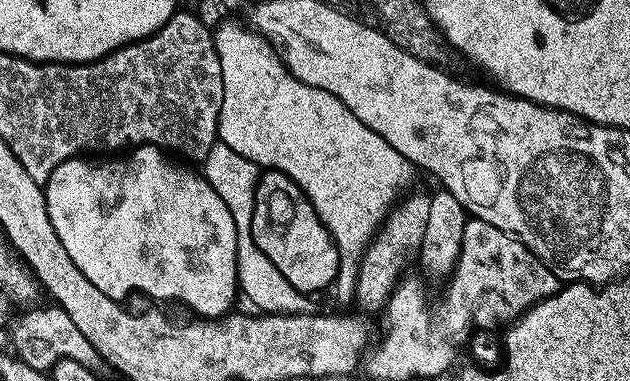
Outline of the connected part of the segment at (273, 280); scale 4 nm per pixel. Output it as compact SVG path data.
M218 142L211 148L209 155L203 159L203 177L209 181L211 188L219 192L223 204L231 212L235 220L235 232L237 233L237 284L240 293L255 304L258 311L266 314L312 314L315 306L314 299L307 294L299 293L295 287L289 283L267 260L267 256L261 251L261 243L255 237L255 232L251 228L253 219L253 209L255 208L255 192L257 191L257 180L259 177L259 167L247 156L239 156L235 148L227 148L227 144Z

